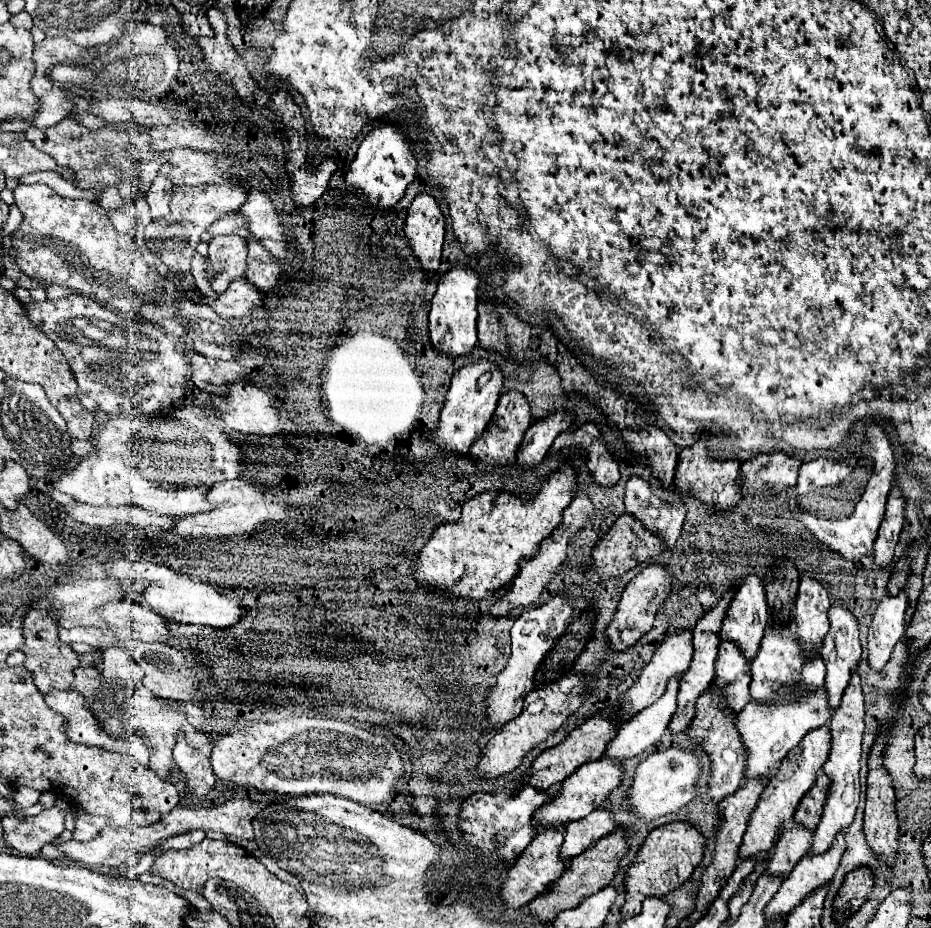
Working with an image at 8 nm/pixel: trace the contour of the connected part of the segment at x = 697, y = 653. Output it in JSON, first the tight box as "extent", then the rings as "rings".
{"extent":[668,588,736,734],"rings":[[[736,588],[734,590],[728,590],[716,608],[712,608],[708,614],[704,614],[704,618],[698,620],[698,624],[694,626],[692,630],[692,644],[694,644],[694,658],[692,658],[692,664],[690,668],[682,674],[680,678],[680,688],[678,688],[678,708],[668,724],[668,730],[672,734],[680,734],[688,728],[688,724],[692,722],[692,714],[694,714],[694,704],[696,700],[700,698],[700,694],[704,694],[712,682],[712,668],[714,668],[714,662],[716,662],[716,652],[718,652],[718,644],[720,644],[720,636],[716,636],[716,632],[720,632],[720,620],[724,620],[724,608],[728,608],[728,600],[734,596]]]}

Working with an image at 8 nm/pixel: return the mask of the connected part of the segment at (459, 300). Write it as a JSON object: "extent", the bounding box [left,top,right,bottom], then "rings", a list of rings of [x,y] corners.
{"extent":[430,268,480,356],"rings":[[[452,268],[438,280],[438,290],[432,298],[432,310],[430,310],[430,342],[432,348],[440,354],[448,356],[462,356],[470,354],[478,342],[476,338],[476,306],[478,306],[478,286],[480,278],[470,268]]]}

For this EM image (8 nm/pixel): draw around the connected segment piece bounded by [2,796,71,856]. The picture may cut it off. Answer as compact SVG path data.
M62 796L57 799L54 808L42 810L38 816L2 818L6 846L24 856L38 854L46 844L54 842L64 832L64 814L70 804L69 799Z

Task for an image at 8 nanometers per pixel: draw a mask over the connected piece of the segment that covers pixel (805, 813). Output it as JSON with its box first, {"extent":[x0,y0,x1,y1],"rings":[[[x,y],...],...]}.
{"extent":[794,774,828,830],"rings":[[[820,774],[818,780],[814,782],[814,786],[800,800],[800,804],[794,812],[794,822],[808,828],[808,830],[816,830],[820,816],[822,816],[822,806],[828,796],[826,792],[828,792],[828,778],[824,774]]]}

